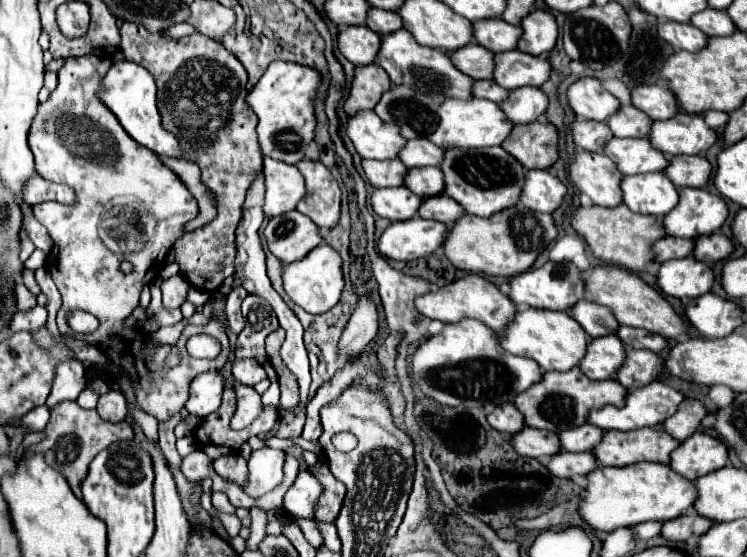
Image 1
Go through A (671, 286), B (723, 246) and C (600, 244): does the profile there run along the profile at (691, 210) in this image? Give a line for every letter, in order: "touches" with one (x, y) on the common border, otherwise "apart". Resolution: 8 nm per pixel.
A: apart
B: touches (706, 234)
C: touches (661, 226)

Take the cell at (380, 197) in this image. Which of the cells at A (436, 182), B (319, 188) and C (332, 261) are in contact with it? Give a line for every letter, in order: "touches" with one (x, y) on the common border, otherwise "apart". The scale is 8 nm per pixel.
A: touches (412, 192)
B: apart
C: apart

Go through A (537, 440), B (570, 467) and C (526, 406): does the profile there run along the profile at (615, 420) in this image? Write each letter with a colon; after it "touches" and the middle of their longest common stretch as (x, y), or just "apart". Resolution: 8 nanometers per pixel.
A: apart
B: apart
C: touches (607, 404)

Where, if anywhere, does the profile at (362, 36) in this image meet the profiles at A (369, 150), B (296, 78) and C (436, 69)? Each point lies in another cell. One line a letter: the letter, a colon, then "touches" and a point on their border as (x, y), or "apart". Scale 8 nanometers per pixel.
A: apart
B: apart
C: touches (377, 48)

